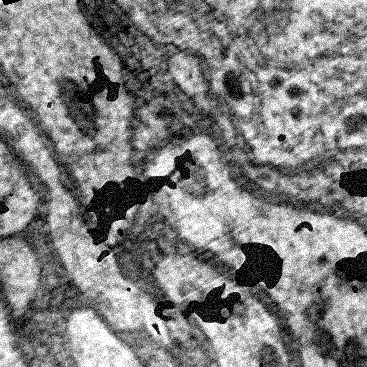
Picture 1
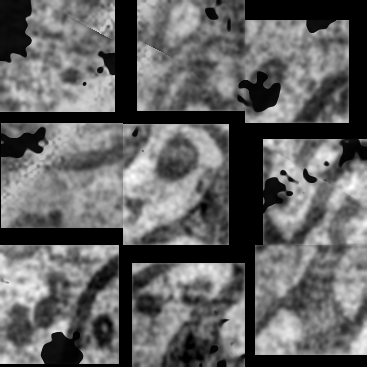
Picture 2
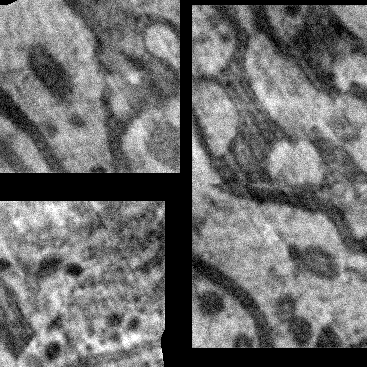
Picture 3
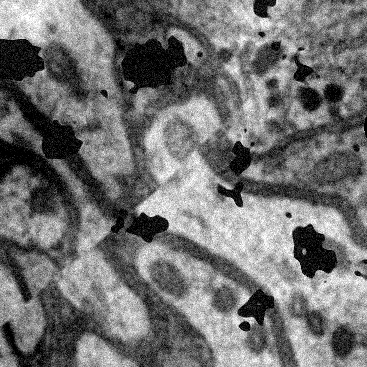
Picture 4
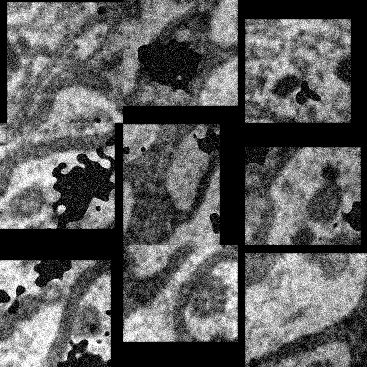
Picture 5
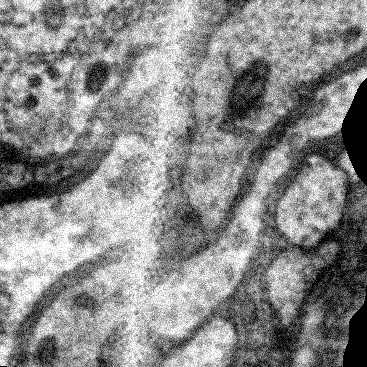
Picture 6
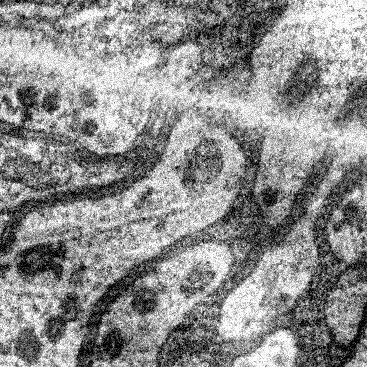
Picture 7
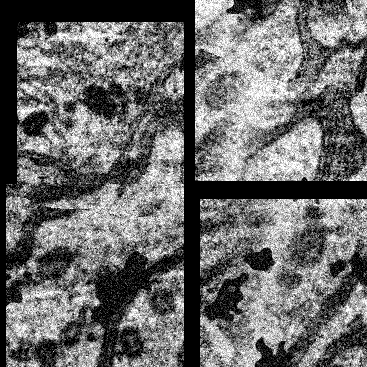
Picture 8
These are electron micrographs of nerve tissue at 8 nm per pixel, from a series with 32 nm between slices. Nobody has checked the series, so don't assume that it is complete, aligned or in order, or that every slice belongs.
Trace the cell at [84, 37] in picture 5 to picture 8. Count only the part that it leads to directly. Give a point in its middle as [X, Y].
[178, 86]

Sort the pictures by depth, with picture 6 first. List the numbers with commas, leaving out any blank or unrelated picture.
6, 1, 2, 3, 7, 4, 8, 5

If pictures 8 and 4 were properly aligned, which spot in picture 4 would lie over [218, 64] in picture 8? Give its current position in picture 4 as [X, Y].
[169, 251]

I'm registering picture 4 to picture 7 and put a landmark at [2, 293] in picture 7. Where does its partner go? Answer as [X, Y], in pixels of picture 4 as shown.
[366, 287]

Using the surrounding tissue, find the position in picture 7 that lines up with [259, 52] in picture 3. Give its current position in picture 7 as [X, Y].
[303, 242]

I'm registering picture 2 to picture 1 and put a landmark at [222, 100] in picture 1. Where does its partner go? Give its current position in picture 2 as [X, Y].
[175, 68]

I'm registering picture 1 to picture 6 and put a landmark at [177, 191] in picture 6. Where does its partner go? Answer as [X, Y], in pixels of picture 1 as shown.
[144, 217]

